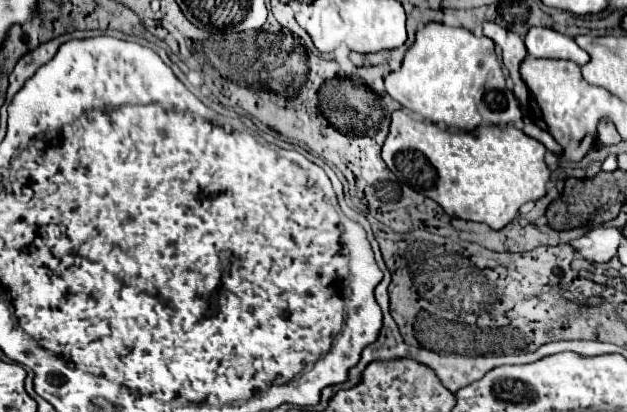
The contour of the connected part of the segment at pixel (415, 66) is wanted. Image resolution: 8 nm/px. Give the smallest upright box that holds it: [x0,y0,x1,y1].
[386,22,524,130]

